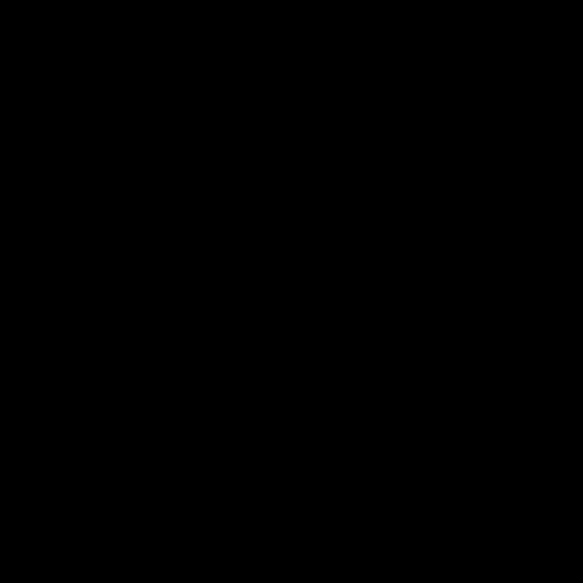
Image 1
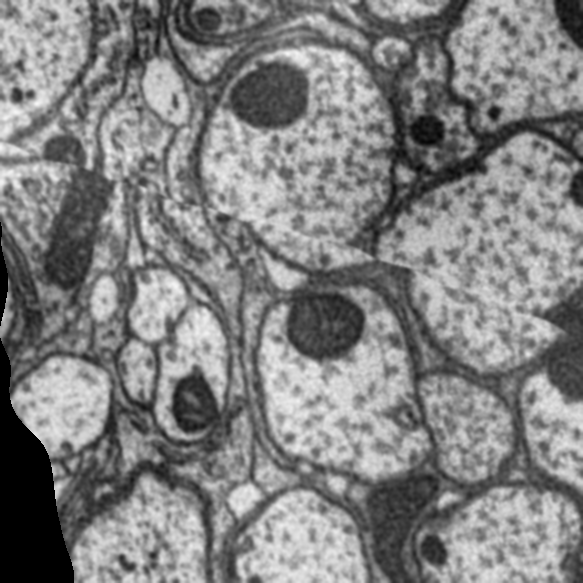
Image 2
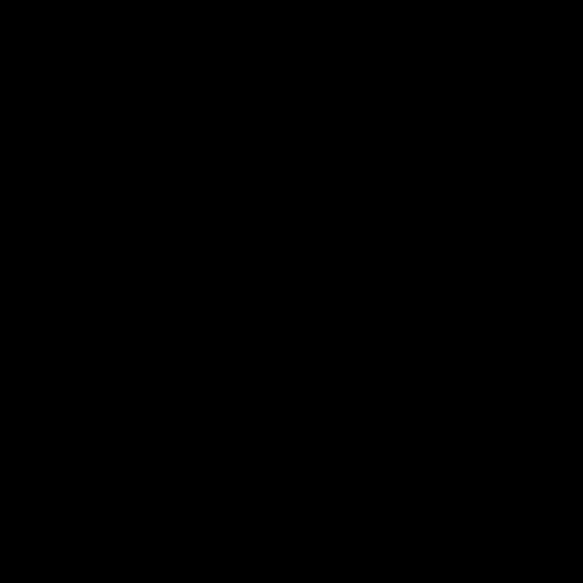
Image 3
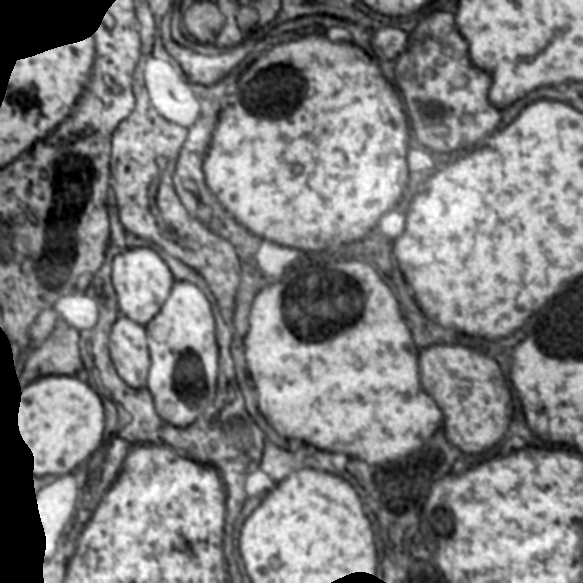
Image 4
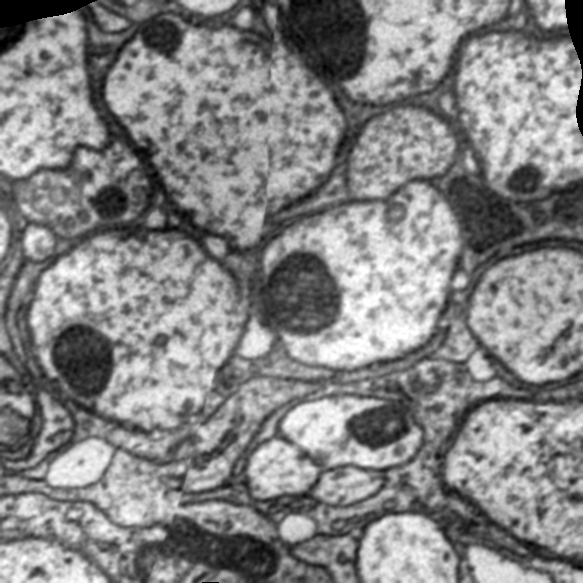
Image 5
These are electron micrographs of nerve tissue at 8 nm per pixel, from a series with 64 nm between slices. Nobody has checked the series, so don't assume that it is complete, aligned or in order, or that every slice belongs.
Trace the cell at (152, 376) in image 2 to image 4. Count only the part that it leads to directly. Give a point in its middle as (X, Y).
(128, 344)

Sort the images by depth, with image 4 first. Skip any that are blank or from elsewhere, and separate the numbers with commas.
4, 5, 2

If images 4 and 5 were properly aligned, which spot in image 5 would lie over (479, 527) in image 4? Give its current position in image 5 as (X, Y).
(530, 144)

